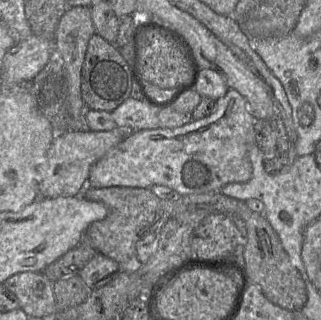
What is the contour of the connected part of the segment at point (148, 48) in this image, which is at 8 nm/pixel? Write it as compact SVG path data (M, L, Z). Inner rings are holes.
M144 29L136 37L138 75L146 93L157 101L167 101L193 78L191 66L177 44L155 29Z

